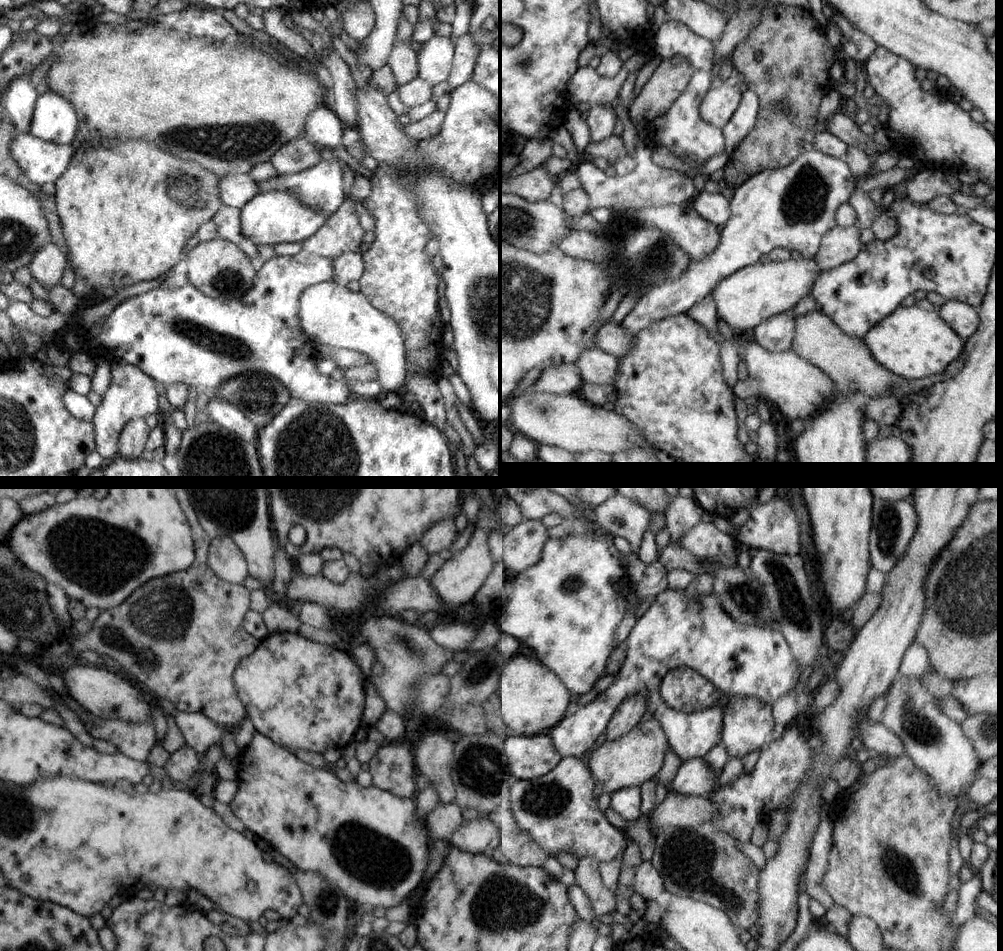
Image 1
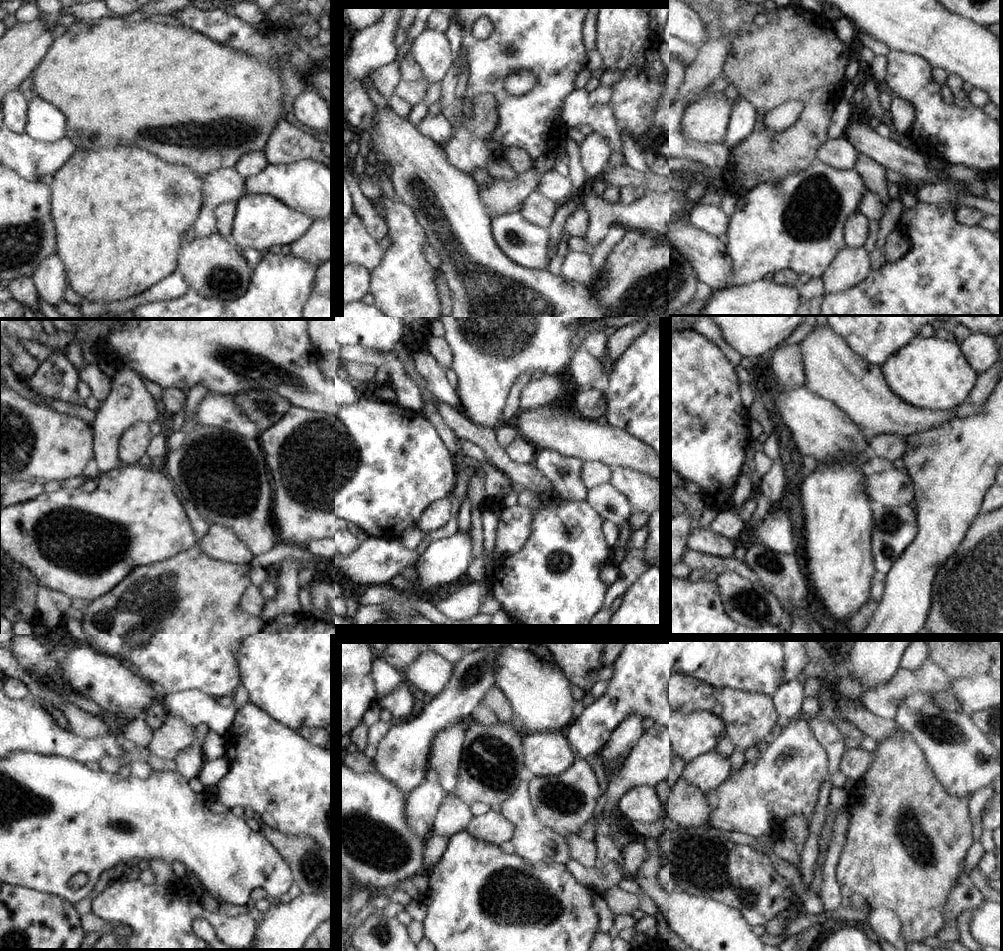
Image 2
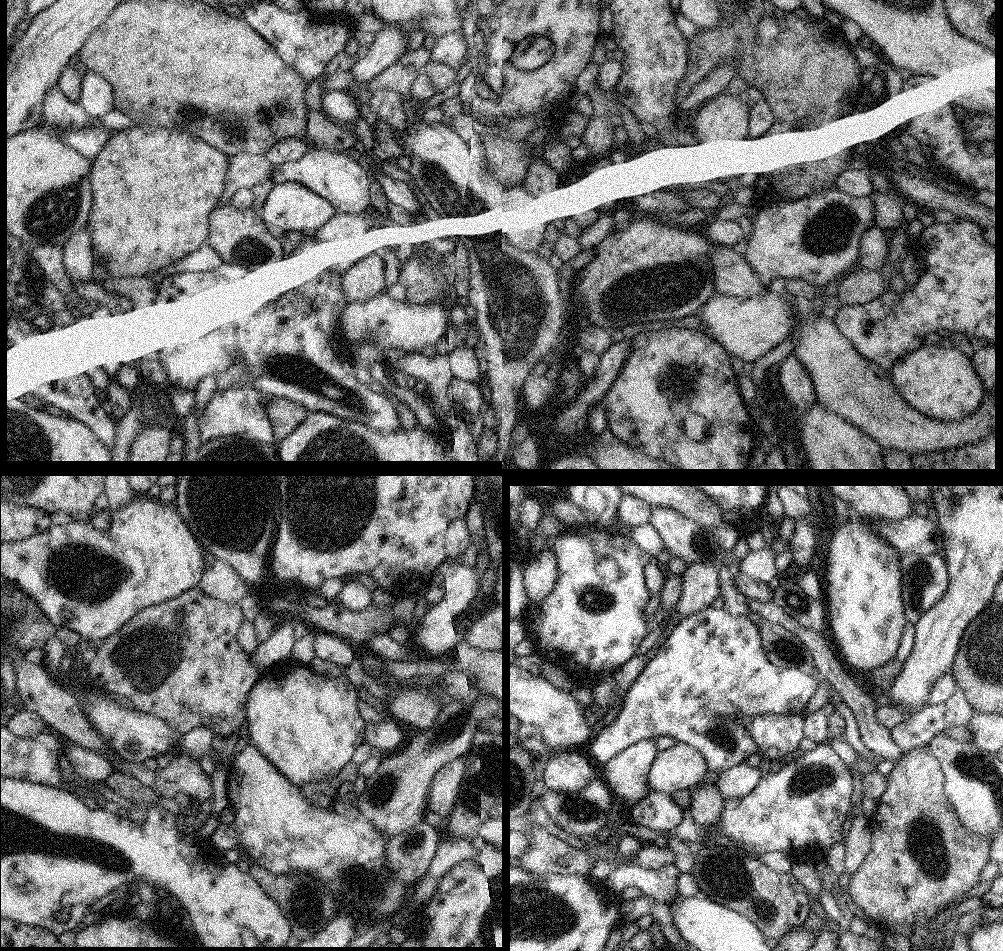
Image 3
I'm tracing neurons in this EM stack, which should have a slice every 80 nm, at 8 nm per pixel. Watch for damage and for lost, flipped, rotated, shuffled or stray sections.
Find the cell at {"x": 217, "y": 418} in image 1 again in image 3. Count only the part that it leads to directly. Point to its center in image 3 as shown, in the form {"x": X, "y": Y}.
{"x": 238, "y": 412}

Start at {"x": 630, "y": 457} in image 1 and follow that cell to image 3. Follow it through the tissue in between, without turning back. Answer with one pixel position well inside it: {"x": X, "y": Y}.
{"x": 691, "y": 543}

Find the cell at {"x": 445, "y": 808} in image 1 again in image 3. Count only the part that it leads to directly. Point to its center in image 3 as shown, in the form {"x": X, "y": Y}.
{"x": 451, "y": 852}

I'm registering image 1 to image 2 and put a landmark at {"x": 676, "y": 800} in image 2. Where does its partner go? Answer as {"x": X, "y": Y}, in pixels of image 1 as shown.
{"x": 670, "y": 799}

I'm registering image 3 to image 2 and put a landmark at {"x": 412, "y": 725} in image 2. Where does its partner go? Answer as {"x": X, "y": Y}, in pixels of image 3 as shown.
{"x": 407, "y": 765}

